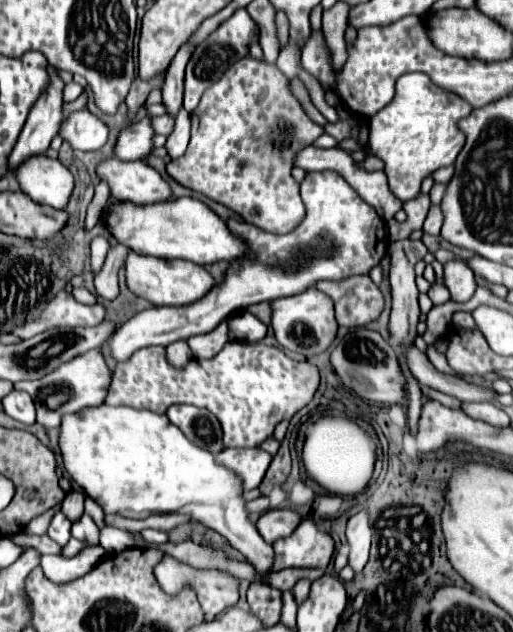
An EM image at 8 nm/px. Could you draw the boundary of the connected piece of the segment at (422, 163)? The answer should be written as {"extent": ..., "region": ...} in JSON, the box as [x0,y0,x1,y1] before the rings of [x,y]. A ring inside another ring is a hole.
{"extent":[369,74,471,200],"region":[[[403,74],[395,84],[393,100],[369,120],[369,150],[385,164],[389,190],[399,200],[421,192],[421,180],[435,170],[451,166],[465,144],[457,122],[471,114],[471,106],[457,94],[435,86],[427,74]]]}

